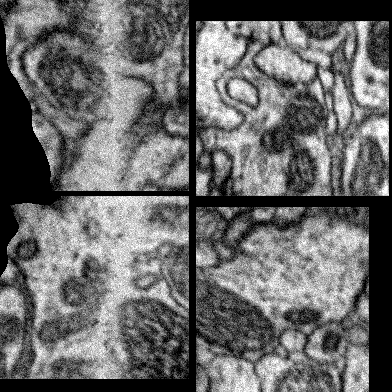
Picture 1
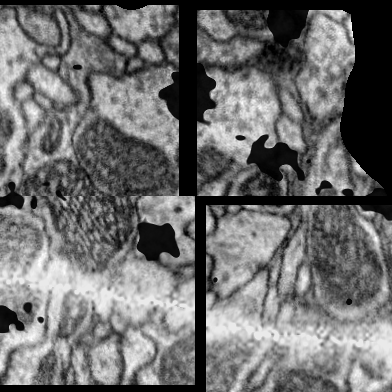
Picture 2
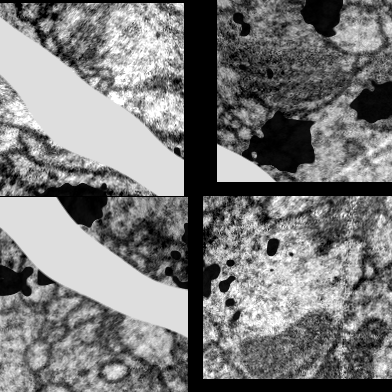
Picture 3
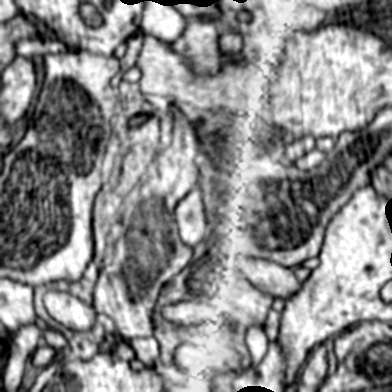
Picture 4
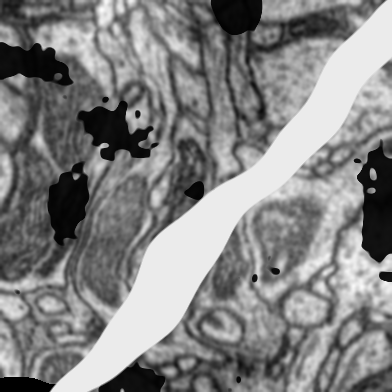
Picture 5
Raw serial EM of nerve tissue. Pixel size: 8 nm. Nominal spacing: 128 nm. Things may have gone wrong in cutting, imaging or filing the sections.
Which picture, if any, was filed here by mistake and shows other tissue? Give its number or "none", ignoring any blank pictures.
3

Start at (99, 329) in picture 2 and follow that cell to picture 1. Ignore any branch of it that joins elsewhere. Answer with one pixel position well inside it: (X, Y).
(180, 120)

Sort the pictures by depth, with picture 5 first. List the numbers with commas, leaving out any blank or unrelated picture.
5, 4, 1, 2

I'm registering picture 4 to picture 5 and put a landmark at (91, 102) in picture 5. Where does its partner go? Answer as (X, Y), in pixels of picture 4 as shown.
(99, 121)

